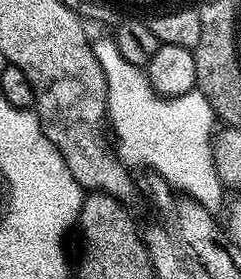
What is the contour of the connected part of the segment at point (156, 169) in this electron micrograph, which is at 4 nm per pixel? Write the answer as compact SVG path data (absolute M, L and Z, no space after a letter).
M113 37L93 43L96 60L100 60L106 77L106 90L114 90L118 98L118 118L134 118L134 150L142 150L142 162L150 162L150 172L170 186L183 190L187 199L210 211L217 211L224 187L216 172L214 143L216 119L208 100L197 90L189 90L179 98L164 98L151 88L146 71L128 64L116 48Z

